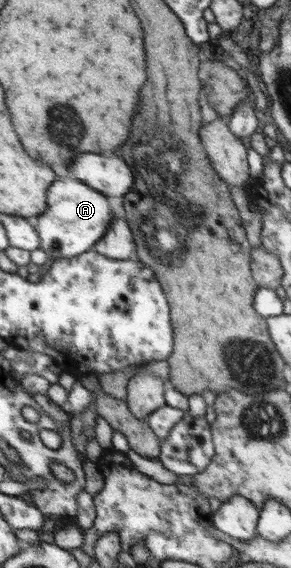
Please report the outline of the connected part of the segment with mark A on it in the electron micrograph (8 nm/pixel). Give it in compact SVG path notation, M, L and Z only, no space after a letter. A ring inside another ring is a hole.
M70 176L57 179L49 189L46 214L34 220L41 238L41 249L53 259L71 259L93 250L115 221L107 195Z

